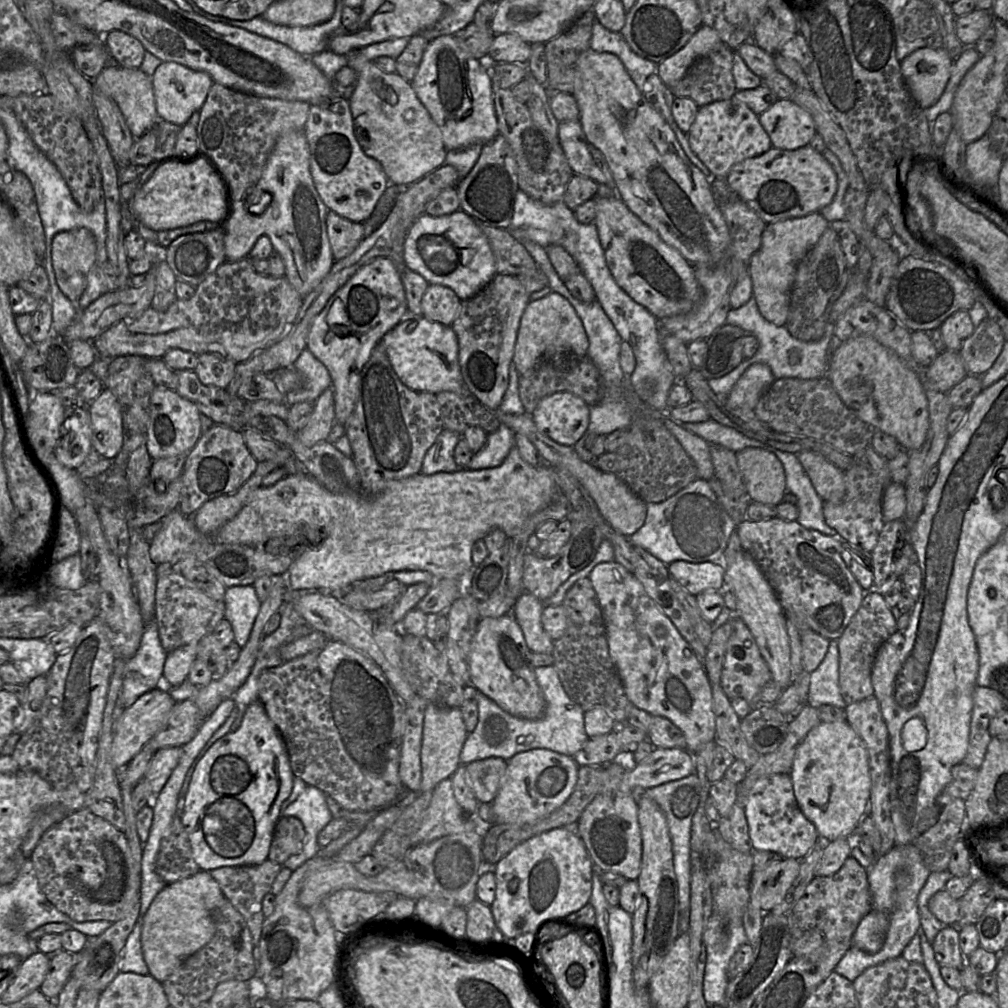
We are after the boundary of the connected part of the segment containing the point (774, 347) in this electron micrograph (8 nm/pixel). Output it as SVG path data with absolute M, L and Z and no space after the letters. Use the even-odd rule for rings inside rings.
M752 295L746 304L728 312L726 324L739 326L754 335L758 339L759 347L751 358L744 359L740 365L727 375L707 380L709 387L716 395L727 396L742 374L750 366L757 363L768 365L775 380L782 378L816 379L827 376L828 347L835 330L833 322L828 321L826 323L824 334L819 340L814 342L801 341L794 338L785 325L777 326L767 321L760 313L757 302ZM789 359L793 365L790 364Z

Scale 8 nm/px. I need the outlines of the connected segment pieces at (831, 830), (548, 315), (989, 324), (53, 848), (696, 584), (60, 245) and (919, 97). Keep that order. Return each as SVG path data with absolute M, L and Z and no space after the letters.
M820 722L796 750L790 772L794 794L820 837L834 841L852 835L871 795L868 753L856 731L845 722Z
M556 292L528 302L520 320L512 363L523 375L542 358L549 355L567 355L574 358L586 356L588 337L583 324L570 302Z
M990 318L983 319L964 341L959 351L969 374L983 376L1000 355L1005 342L1000 326Z
M88 808L71 813L46 830L29 859L43 894L75 922L107 920L113 923L140 904L141 864L135 864L124 833Z
M674 561L668 565L671 577L689 593L697 596L707 590L723 591L726 569L717 563Z
M87 228L57 233L52 240L52 264L57 284L71 301L77 301L87 286L88 273L96 260L96 241Z
M943 46L918 48L900 61L906 87L921 108L939 100L951 76L953 62Z

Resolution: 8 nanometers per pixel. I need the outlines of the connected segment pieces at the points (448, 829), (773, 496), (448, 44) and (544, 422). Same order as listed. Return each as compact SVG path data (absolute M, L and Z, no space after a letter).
M451 778L442 780L433 790L422 823L414 834L414 846L438 838L474 831L484 837L492 825L478 815L467 815L457 803Z
M762 448L737 452L739 470L752 502L777 506L783 501L786 479L778 457Z
M442 35L429 41L418 70L410 83L417 97L439 127L447 151L463 149L473 144L483 145L499 134L491 73L482 66L479 60L466 53L454 36Z
M556 392L538 403L531 417L541 433L573 447L588 428L589 405L571 392Z

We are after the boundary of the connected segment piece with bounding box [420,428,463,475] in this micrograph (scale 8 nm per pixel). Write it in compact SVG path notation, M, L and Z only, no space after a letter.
M443 429L435 442L427 450L420 472L432 475L438 472L454 472L459 468L453 458L456 444L461 436L451 430Z

